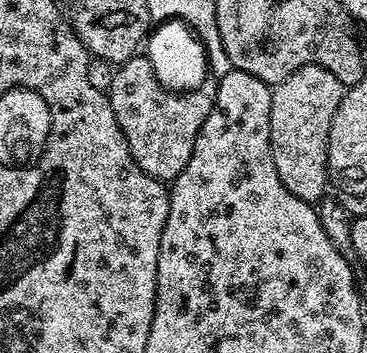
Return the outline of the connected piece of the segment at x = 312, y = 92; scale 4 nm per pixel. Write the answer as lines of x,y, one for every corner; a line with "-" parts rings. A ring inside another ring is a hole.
306,65
293,75
289,75
281,84
274,86
271,91
271,110
269,111
269,131
271,132
271,154
273,167
277,167
277,175
281,183
297,199
319,203
324,200
327,185
329,189
329,174
327,171
327,144
329,143
329,127
333,123
333,115
337,107
341,107
341,99
345,86
325,67

